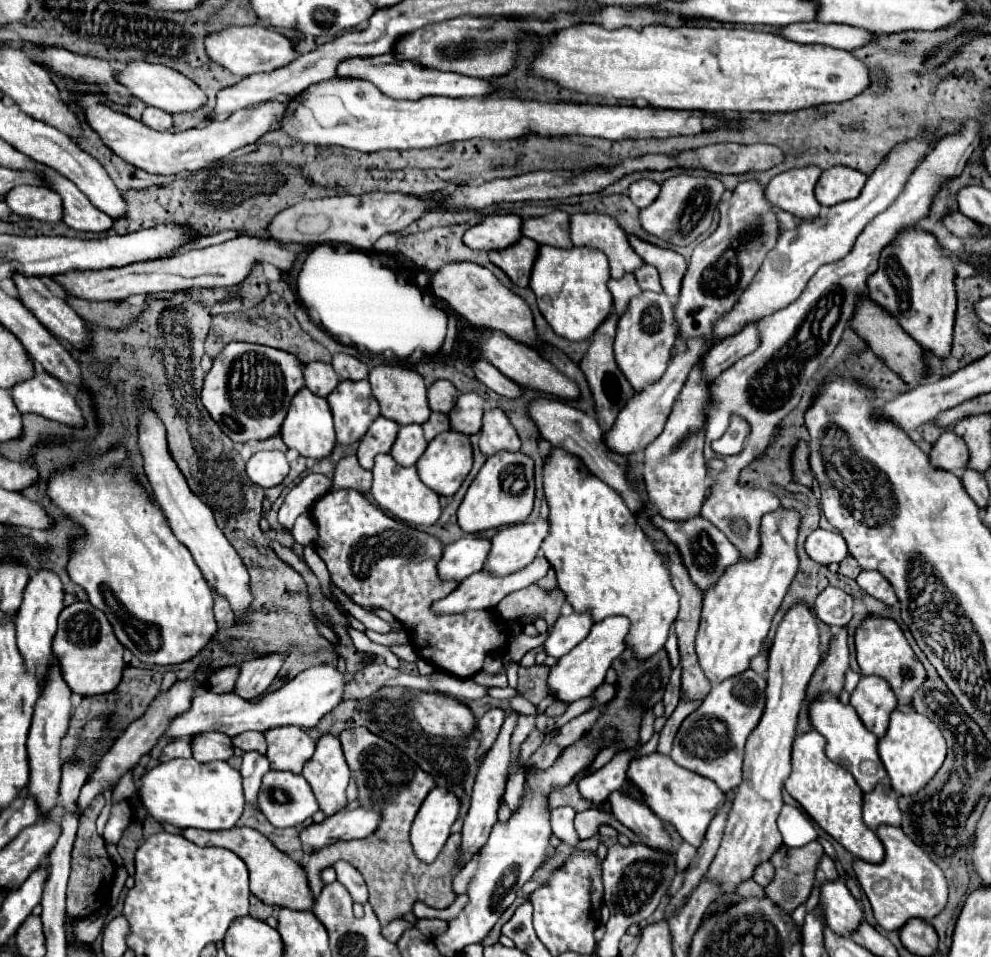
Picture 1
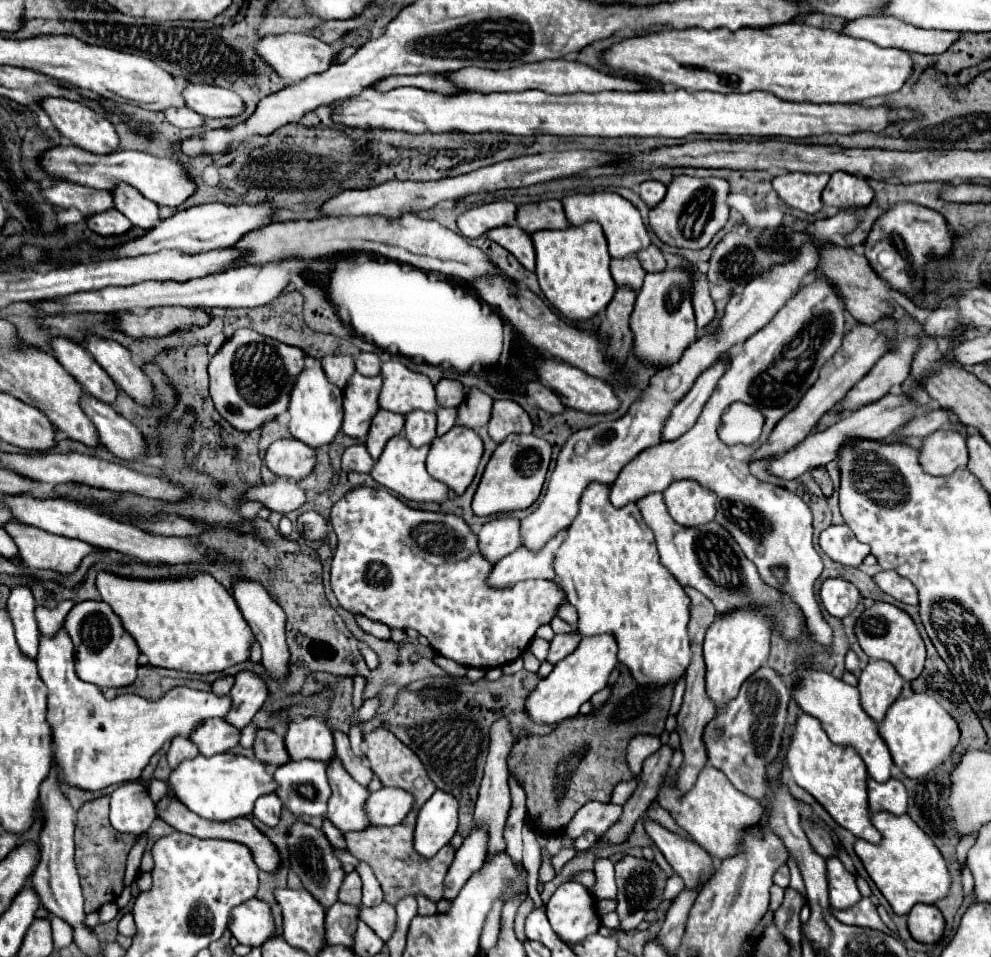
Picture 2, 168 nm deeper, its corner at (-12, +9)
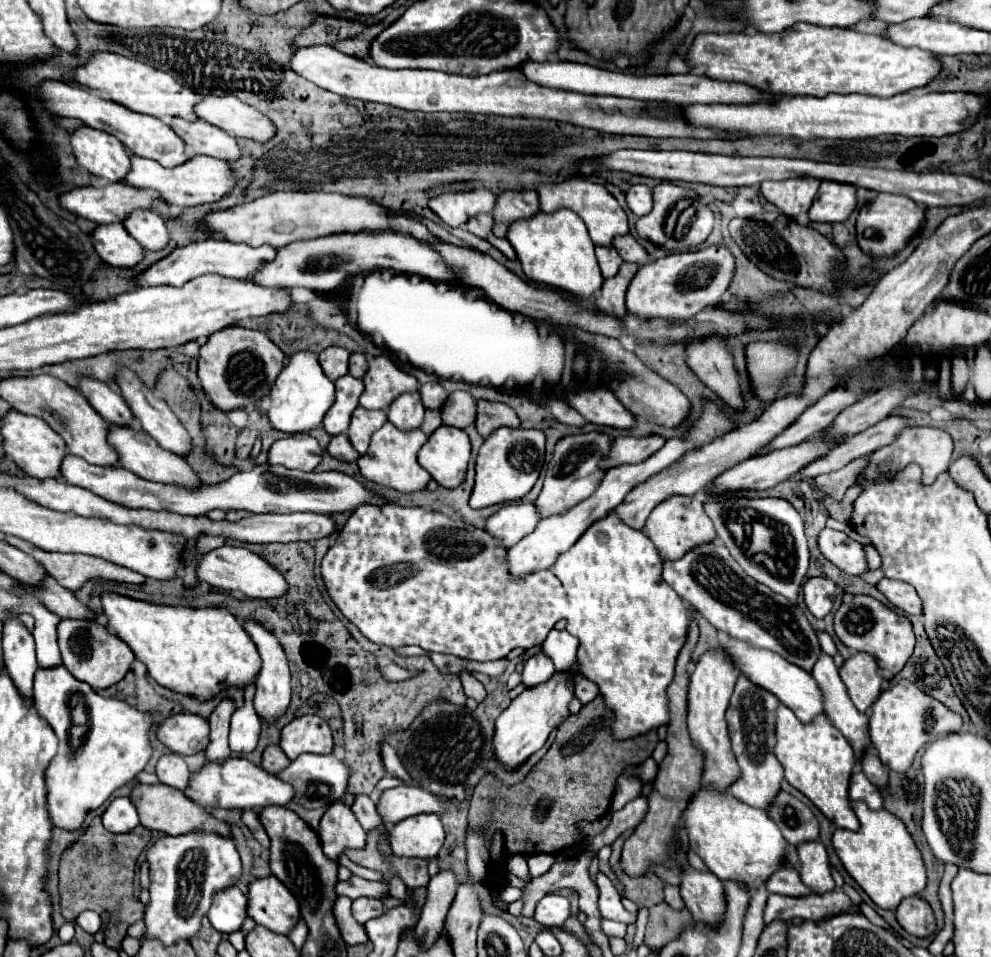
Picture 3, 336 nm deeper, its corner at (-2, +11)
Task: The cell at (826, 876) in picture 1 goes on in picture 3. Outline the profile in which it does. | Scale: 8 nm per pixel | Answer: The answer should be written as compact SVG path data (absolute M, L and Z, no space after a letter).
M780 790L766 812L778 824L788 844L798 846L802 842L818 840L818 822L812 810L792 794Z

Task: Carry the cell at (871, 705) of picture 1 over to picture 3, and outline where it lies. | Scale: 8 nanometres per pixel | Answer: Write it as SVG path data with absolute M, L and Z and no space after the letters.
M856 652L844 660L838 672L852 704L860 712L868 712L874 698L880 694L882 684L882 670L878 668L876 660L866 652Z

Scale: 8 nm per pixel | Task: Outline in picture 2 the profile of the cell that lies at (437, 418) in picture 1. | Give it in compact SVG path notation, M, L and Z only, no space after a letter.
M438 408L436 416L438 416L438 436L446 434L454 424L456 424L456 408Z

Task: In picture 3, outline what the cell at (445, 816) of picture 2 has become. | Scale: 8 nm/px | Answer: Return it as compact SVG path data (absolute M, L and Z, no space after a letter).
M436 814L410 816L390 830L392 852L402 858L434 858L444 844L444 828Z

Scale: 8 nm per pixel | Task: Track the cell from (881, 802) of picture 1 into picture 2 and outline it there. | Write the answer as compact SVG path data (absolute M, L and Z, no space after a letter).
M890 778L888 782L876 782L868 780L868 804L870 812L892 812L896 816L906 814L908 810L908 792L904 784L896 778Z

